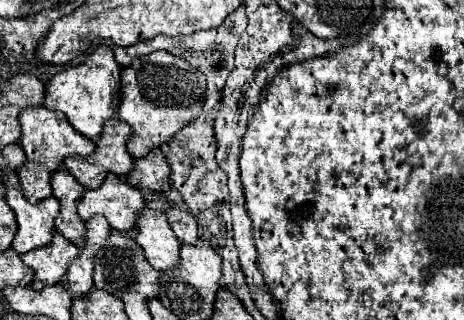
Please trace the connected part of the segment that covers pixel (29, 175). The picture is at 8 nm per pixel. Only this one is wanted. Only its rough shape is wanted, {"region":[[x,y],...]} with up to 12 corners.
{"region":[[24,108],[16,170],[24,198],[52,194],[50,178],[70,154],[92,154],[94,142],[64,112]]}

